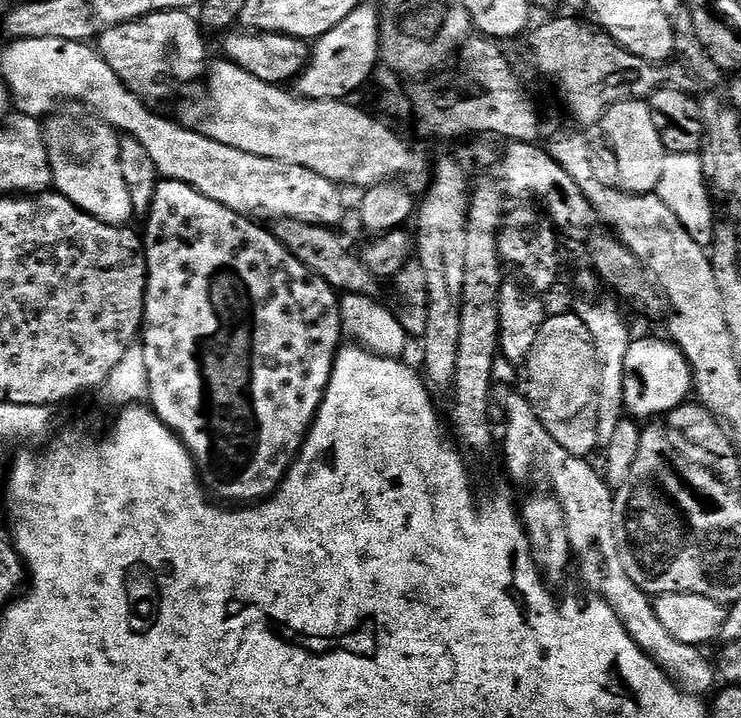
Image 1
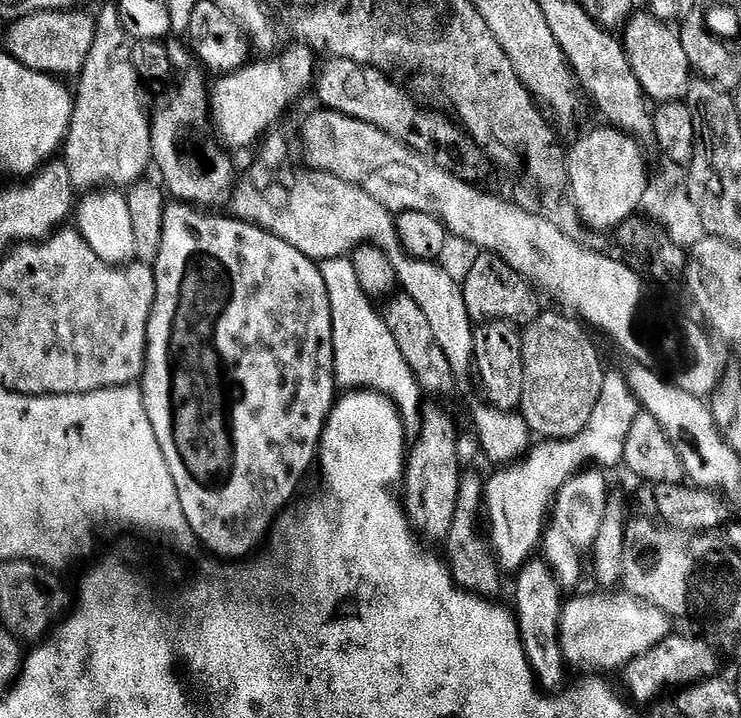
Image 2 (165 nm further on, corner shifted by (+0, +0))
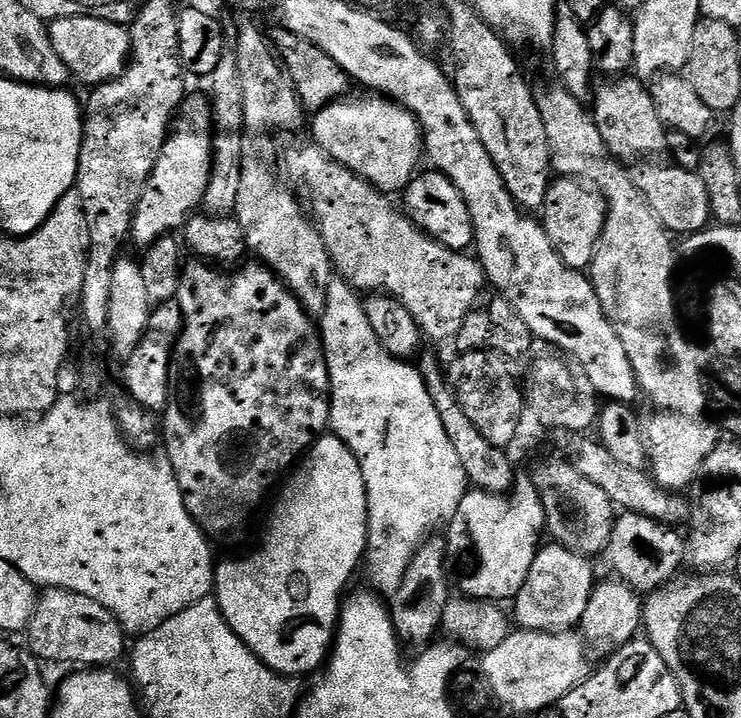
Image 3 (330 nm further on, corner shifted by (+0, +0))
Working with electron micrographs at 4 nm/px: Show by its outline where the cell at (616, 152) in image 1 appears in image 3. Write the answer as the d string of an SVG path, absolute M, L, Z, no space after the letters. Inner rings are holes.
M556 178L549 183L542 209L542 223L554 250L562 262L566 262L566 266L584 270L591 265L607 217L608 203L591 187L572 178Z

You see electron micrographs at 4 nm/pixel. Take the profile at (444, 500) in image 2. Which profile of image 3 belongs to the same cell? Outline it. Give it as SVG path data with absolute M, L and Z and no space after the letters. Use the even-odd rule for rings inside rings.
M436 534L425 540L416 551L410 566L406 566L406 574L402 578L402 586L391 597L390 611L396 635L405 645L413 644L416 650L423 649L433 641L435 632L441 631L442 610L446 610L446 602L450 598L448 592L448 568L444 563L450 560L447 553L448 542L443 535Z

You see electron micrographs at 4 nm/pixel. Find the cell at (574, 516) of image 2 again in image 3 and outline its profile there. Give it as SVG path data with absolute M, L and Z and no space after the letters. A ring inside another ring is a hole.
M548 542L539 549L536 557L534 558L533 565L530 566L529 573L526 577L526 582L521 587L521 592L518 593L514 599L514 605L516 605L516 616L514 612L514 620L516 620L521 629L527 630L529 632L566 632L569 631L573 626L579 625L582 614L586 614L586 602L590 602L590 594L592 593L594 587L594 579L592 580L592 564L593 561L587 556L582 556L578 552L572 552L569 548L564 548L561 544L555 542Z

